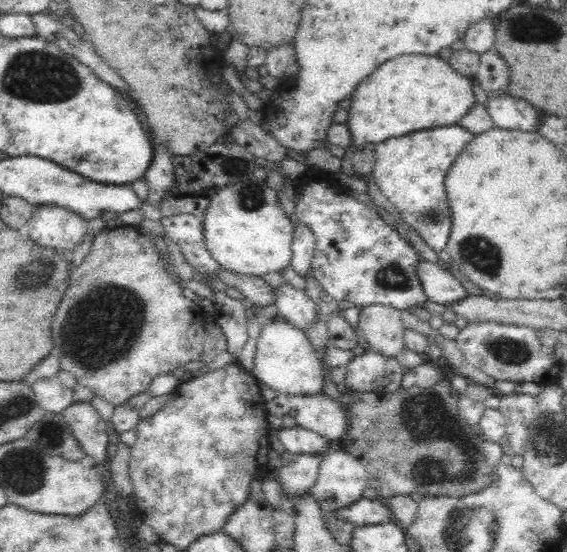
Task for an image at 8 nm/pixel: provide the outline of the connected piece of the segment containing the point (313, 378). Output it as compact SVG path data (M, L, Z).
M279 317L263 321L260 329L255 367L250 371L252 376L276 392L285 392L292 396L321 394L326 365L321 355L313 349L304 330Z

